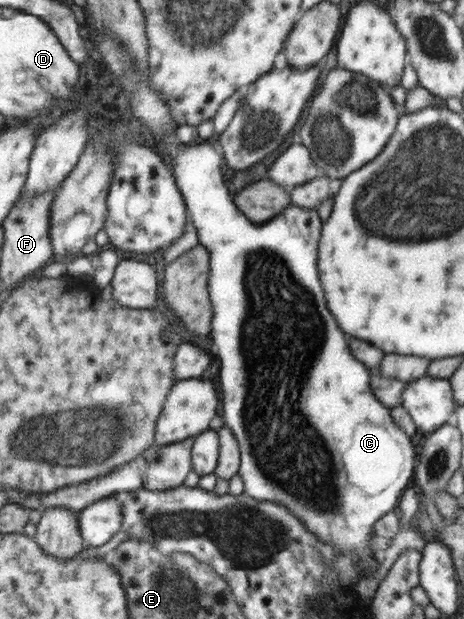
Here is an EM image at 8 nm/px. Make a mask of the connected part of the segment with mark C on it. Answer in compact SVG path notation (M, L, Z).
M93 18L91 28L103 62L119 78L120 97L129 100L133 116L146 124L161 150L167 148L177 184L185 197L191 227L197 229L197 244L209 250L208 292L213 317L208 336L213 354L220 361L218 380L222 392L223 427L233 432L240 446L241 464L237 474L243 482L243 492L254 500L266 500L288 508L310 532L314 532L314 536L318 536L318 540L334 544L338 556L356 554L360 560L361 579L372 578L383 561L380 550L370 549L368 540L372 524L398 504L398 498L412 476L414 450L408 435L394 424L389 408L372 392L371 369L349 352L348 336L338 330L334 318L324 308L324 294L316 270L320 237L316 208L290 204L265 223L256 225L249 221L224 186L220 176L223 158L218 156L211 141L194 146L180 142L173 109L153 88L149 71L138 69L124 43L97 28Z

